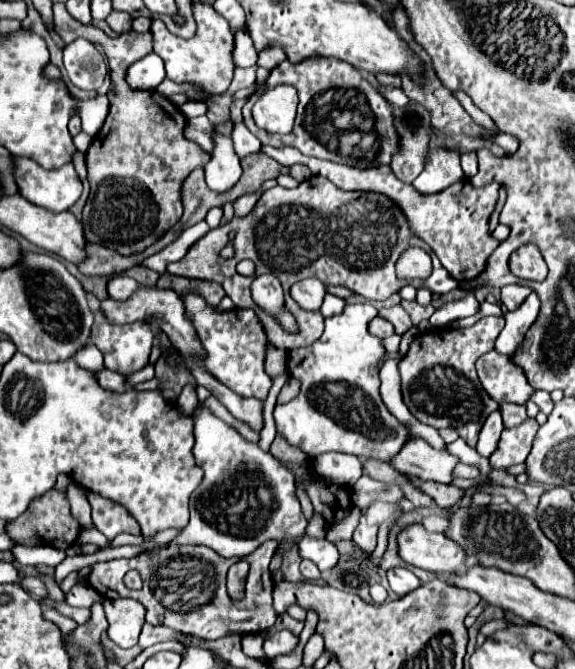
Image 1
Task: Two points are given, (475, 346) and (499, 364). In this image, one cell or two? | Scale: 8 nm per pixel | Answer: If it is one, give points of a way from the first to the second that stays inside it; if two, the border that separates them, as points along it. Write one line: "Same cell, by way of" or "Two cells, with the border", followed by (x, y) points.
Two cells, with the border (494, 349), (482, 355), (475, 362), (475, 368), (482, 387), (499, 404)

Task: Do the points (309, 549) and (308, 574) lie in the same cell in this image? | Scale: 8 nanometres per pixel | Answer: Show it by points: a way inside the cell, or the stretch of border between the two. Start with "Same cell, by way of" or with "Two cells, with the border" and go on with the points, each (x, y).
Two cells, with the border (302, 558), (309, 559), (310, 561), (312, 561), (312, 563), (314, 563), (314, 565), (316, 565), (316, 567), (318, 567), (318, 569), (322, 573)

